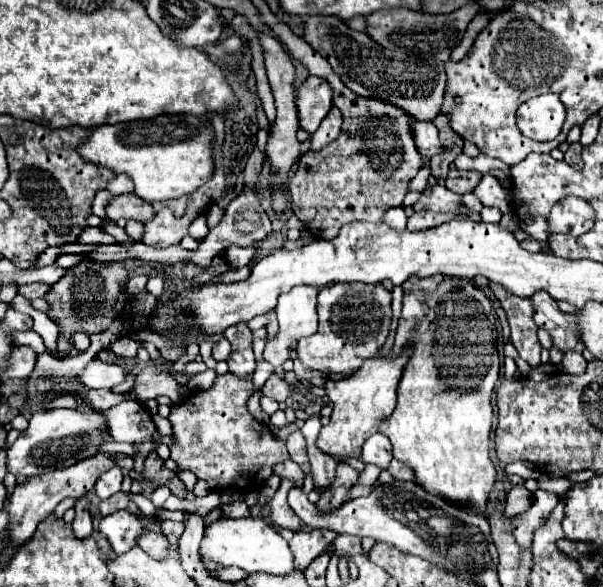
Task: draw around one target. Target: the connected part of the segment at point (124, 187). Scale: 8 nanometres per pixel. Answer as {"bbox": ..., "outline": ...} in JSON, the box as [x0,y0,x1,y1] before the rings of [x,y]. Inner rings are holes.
{"bbox":[107,174,133,194],"outline":[[[117,174],[113,178],[113,182],[109,182],[107,190],[111,194],[129,194],[129,192],[133,192],[133,180],[127,174]]]}

